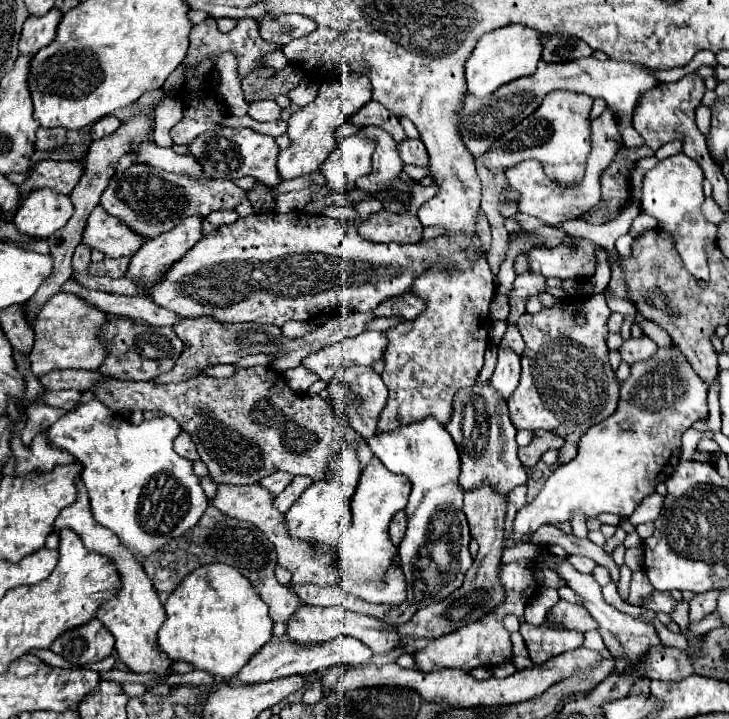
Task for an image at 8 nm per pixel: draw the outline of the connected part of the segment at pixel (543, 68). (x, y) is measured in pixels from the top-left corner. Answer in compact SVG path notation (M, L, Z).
M593 56L571 60L565 64L547 64L541 60L535 74L517 78L517 80L497 88L497 92L485 96L481 100L467 94L465 108L461 108L459 132L461 132L465 148L469 148L469 152L475 158L483 156L489 150L489 144L493 144L493 140L499 140L509 128L519 124L523 118L531 116L539 108L545 94L549 94L553 90L571 90L571 92L581 92L581 94L587 92L593 98L597 98L597 96L605 98L605 102L613 108L619 118L619 130L625 146L643 146L645 142L633 130L631 120L640 95L655 86L657 86L657 80L647 72L647 68L641 64L633 64L633 62L597 60Z

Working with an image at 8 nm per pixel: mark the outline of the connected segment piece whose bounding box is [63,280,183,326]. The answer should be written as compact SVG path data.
M69 280L63 286L63 292L73 292L77 296L81 296L83 300L87 300L89 304L97 306L99 310L107 312L107 314L117 314L117 316L125 316L125 318L135 318L135 320L143 320L147 324L153 326L175 326L179 324L183 318L175 312L169 312L167 308L157 306L149 296L119 296L119 294L105 294L105 292L95 292L89 288L79 286L77 282Z

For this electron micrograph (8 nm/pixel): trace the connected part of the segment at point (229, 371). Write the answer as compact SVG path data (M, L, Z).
M213 366L213 368L207 368L207 372L203 372L205 376L209 376L209 378L227 378L227 376L233 376L233 372L235 372L237 368L235 366Z

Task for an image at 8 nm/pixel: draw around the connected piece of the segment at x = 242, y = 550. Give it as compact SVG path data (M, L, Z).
M209 504L199 524L185 532L181 540L173 540L173 544L167 544L167 548L161 548L161 552L153 552L153 556L147 556L143 560L143 570L149 574L159 594L171 594L189 572L213 562L225 562L241 570L241 574L253 582L259 596L269 606L269 616L273 618L273 622L287 622L289 616L293 616L295 608L303 606L301 600L287 586L279 586L273 574L277 566L277 554L267 536L247 522L239 522L225 516L223 512L213 508L213 504Z

